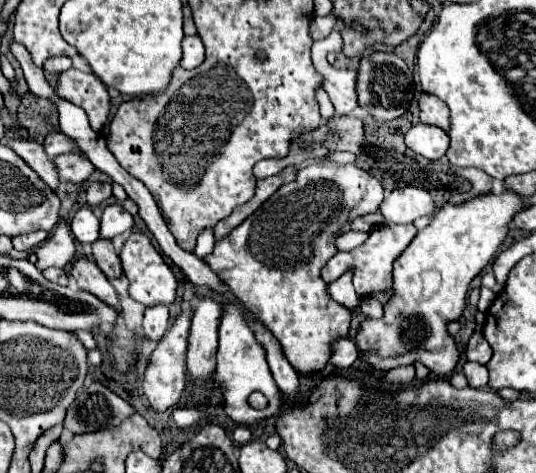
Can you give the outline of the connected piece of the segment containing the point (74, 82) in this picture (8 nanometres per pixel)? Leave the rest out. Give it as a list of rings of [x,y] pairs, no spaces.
[[[68,69],[58,73],[56,95],[66,99],[88,113],[90,127],[98,133],[110,115],[110,95],[106,85],[94,75],[78,69]]]

